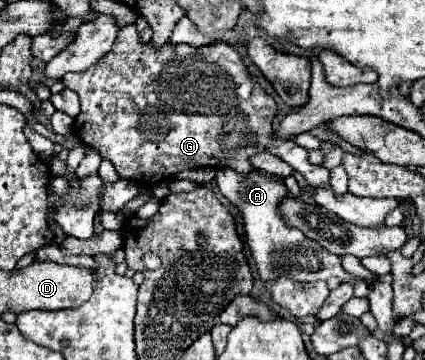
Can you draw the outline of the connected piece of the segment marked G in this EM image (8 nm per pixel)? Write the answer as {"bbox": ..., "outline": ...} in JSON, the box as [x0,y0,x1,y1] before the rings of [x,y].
{"bbox":[63,25,329,187],"outline":[[[127,25],[127,27],[119,29],[117,41],[115,41],[113,49],[111,49],[105,57],[101,57],[95,65],[91,65],[89,69],[85,69],[85,71],[81,71],[81,73],[67,73],[67,75],[63,77],[63,83],[65,83],[71,91],[75,91],[75,93],[79,95],[79,99],[81,99],[81,113],[79,113],[79,117],[77,117],[75,123],[73,123],[73,135],[77,135],[85,145],[95,147],[95,149],[101,153],[103,159],[109,159],[109,161],[113,163],[113,167],[117,169],[117,173],[119,173],[123,179],[135,181],[137,185],[143,185],[143,183],[145,183],[145,185],[151,187],[151,185],[157,185],[157,183],[161,183],[161,181],[167,181],[171,175],[175,175],[175,173],[179,173],[179,171],[183,171],[183,169],[197,169],[197,167],[213,167],[213,169],[231,167],[231,169],[237,169],[241,175],[245,175],[245,173],[251,173],[251,171],[255,169],[255,167],[251,165],[249,157],[261,153],[261,149],[269,149],[269,153],[275,153],[281,161],[289,163],[295,171],[299,171],[299,173],[307,179],[309,185],[321,187],[321,185],[327,185],[327,183],[329,183],[329,171],[327,171],[325,167],[311,165],[311,163],[309,163],[309,151],[307,151],[305,147],[297,145],[295,139],[273,139],[273,135],[271,135],[271,121],[273,121],[273,117],[277,115],[277,103],[273,101],[273,97],[269,97],[269,95],[261,89],[261,85],[259,85],[257,81],[253,81],[253,77],[251,77],[251,73],[249,73],[243,57],[241,57],[231,45],[227,45],[227,43],[213,43],[213,45],[207,45],[207,47],[191,47],[191,45],[185,45],[185,43],[173,47],[173,45],[167,43],[165,47],[161,47],[161,49],[155,51],[155,49],[151,49],[149,45],[141,45],[135,25]]]}

